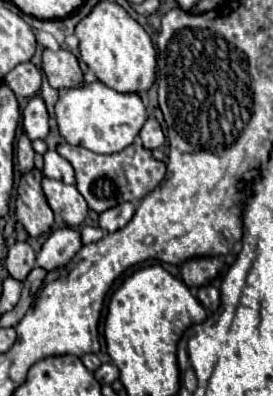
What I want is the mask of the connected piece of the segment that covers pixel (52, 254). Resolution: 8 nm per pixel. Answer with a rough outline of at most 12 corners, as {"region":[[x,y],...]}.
{"region":[[56,229],[42,245],[36,265],[62,269],[82,247],[78,229]]}

